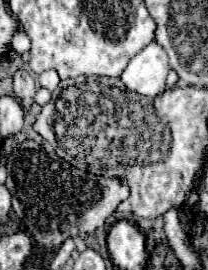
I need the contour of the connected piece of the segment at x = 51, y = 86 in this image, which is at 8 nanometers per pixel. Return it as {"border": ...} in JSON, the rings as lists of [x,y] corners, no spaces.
{"border":[[[45,70],[45,72],[39,76],[39,84],[41,84],[43,88],[47,88],[49,92],[53,92],[53,90],[57,88],[57,84],[59,84],[59,76],[57,76],[57,72],[53,72],[53,70]]]}

